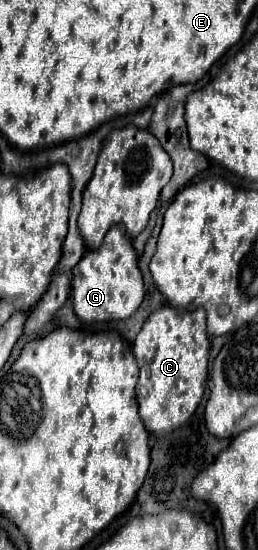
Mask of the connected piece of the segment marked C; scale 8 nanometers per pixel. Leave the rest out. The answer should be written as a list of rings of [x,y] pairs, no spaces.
[[[171,305],[153,311],[133,341],[133,355],[141,369],[137,401],[147,431],[165,435],[181,427],[195,413],[205,391],[209,371],[209,337],[205,331],[205,313],[199,309],[181,311]]]

